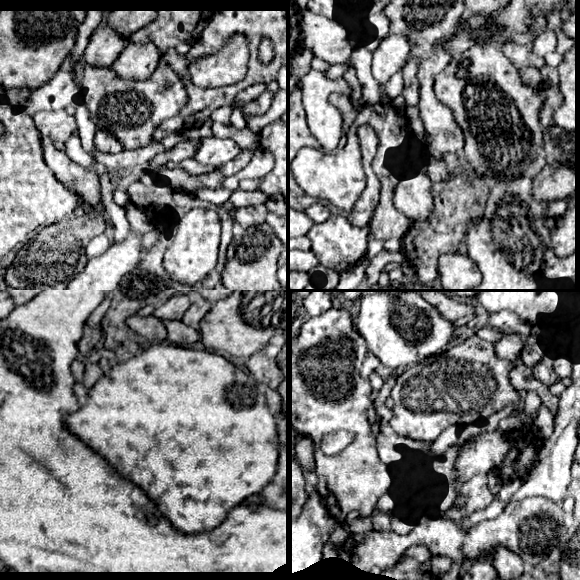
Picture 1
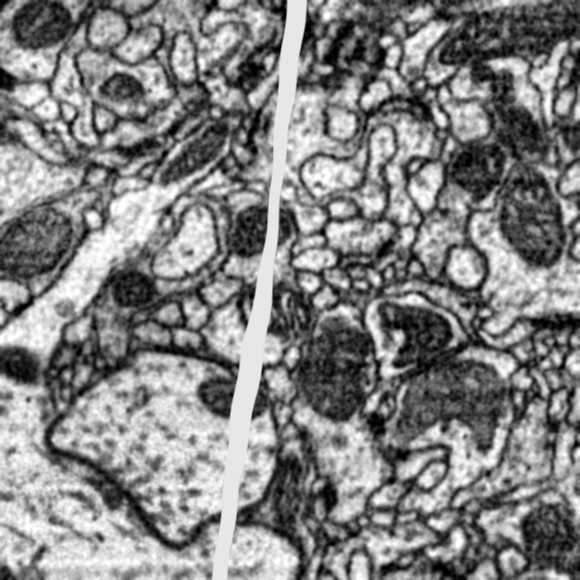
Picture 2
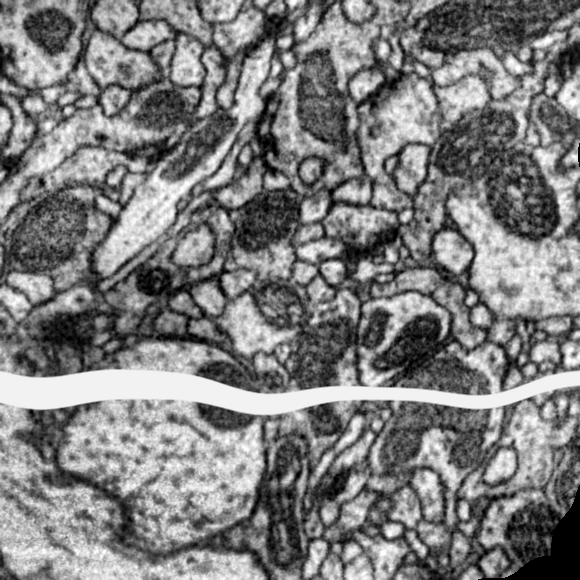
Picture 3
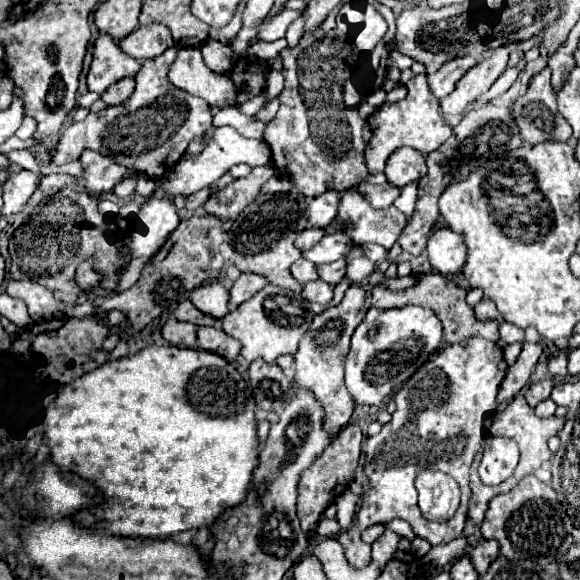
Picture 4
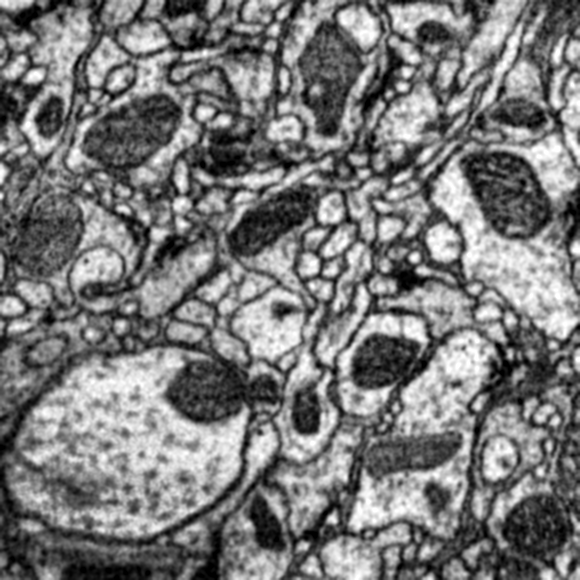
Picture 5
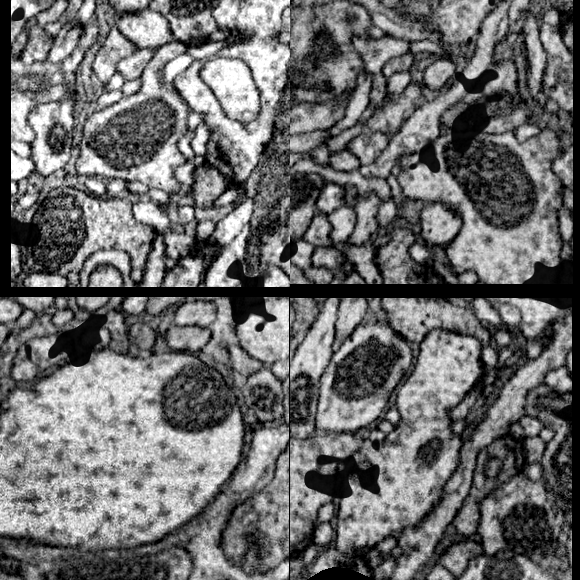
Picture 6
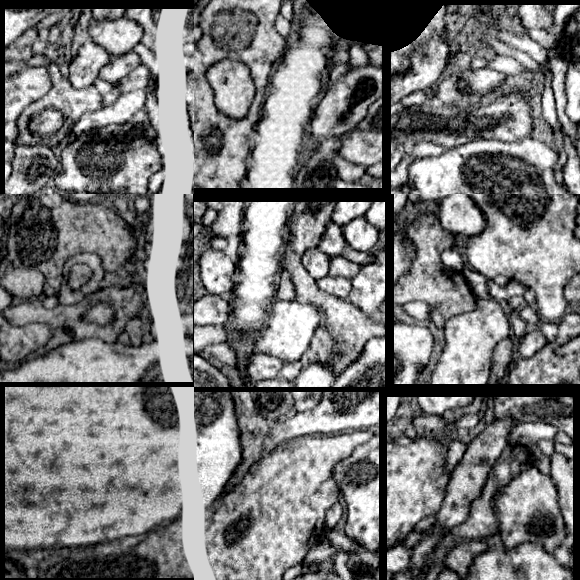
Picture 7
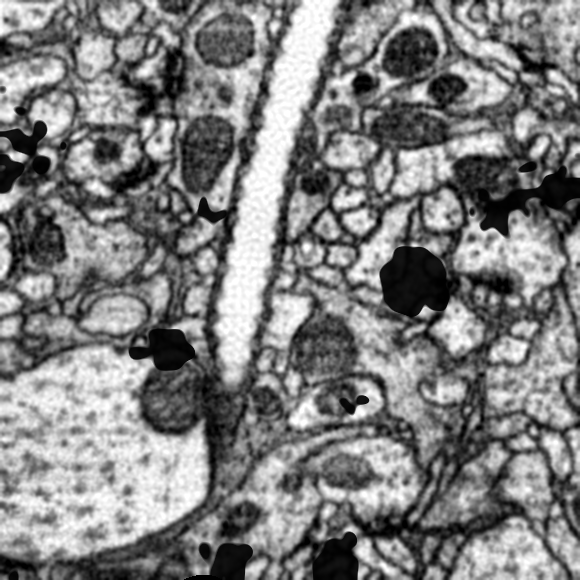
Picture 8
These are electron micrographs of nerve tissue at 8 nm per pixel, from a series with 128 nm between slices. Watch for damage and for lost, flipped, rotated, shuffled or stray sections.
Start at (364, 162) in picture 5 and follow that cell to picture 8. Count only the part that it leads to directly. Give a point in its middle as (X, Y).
(358, 178)

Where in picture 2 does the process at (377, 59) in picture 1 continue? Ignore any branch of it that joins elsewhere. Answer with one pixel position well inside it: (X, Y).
(417, 46)

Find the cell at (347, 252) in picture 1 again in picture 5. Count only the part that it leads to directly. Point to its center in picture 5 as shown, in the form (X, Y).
(360, 201)

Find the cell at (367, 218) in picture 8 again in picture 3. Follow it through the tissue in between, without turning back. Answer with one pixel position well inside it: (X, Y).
(315, 252)

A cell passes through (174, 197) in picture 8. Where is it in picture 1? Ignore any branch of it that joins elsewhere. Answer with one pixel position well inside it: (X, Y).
(254, 216)

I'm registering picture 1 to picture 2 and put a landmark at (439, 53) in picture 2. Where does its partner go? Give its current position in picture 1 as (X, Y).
(420, 50)

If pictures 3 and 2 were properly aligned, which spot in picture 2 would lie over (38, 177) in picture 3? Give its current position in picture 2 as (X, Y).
(22, 183)

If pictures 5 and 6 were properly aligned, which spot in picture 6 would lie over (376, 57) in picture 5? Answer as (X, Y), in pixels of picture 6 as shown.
(369, 50)

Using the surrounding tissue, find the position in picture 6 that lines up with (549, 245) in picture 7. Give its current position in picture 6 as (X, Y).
(524, 243)

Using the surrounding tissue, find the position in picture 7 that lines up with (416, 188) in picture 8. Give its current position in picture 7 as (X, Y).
(427, 192)

